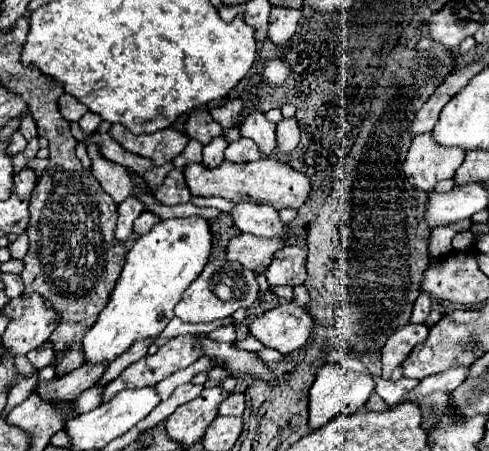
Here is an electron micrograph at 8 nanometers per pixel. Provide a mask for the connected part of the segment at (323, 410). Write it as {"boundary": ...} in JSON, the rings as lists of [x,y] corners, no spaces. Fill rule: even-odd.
{"boundary":[[[323,364],[317,370],[315,382],[309,390],[309,428],[317,430],[337,414],[355,414],[369,400],[373,388],[375,380],[371,374],[345,370],[341,364]]]}

